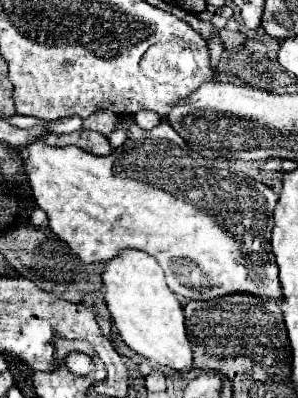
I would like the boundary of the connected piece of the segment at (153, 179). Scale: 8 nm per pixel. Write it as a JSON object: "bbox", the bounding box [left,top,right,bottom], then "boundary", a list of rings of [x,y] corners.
{"bbox":[23,122,281,300],"boundary":[[[161,122],[159,126],[155,126],[153,130],[149,130],[149,138],[147,132],[135,132],[137,138],[129,136],[123,144],[123,148],[117,148],[113,154],[109,156],[93,156],[87,154],[83,150],[79,150],[77,146],[47,146],[43,142],[31,142],[25,146],[27,154],[23,156],[23,166],[25,166],[25,174],[27,180],[31,184],[31,192],[33,198],[37,202],[37,206],[47,214],[49,218],[49,228],[63,240],[67,242],[67,246],[87,264],[91,262],[107,262],[109,258],[113,258],[121,248],[139,248],[151,256],[157,258],[157,262],[161,264],[167,284],[169,288],[185,298],[191,300],[209,300],[209,298],[217,298],[217,296],[225,296],[225,294],[233,294],[233,292],[251,292],[255,296],[261,298],[281,298],[281,286],[279,286],[279,278],[277,278],[277,264],[275,264],[275,256],[271,252],[271,233],[274,226],[274,219],[271,216],[271,206],[275,204],[277,194],[265,186],[259,180],[253,178],[239,178],[237,174],[223,170],[223,168],[215,168],[215,166],[205,166],[205,160],[191,152],[187,142],[183,138],[179,138],[179,134],[173,130],[173,126],[169,122]]]}

